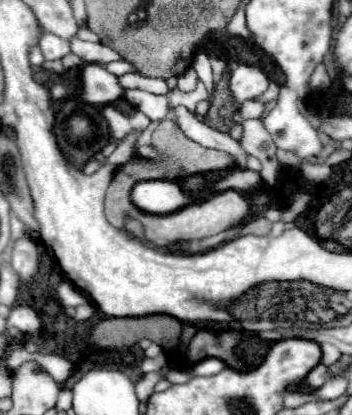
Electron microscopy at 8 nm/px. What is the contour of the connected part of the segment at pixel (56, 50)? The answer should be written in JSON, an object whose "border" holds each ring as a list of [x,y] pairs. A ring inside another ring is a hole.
{"border":[[[43,33],[41,39],[39,39],[39,47],[43,51],[43,57],[47,61],[55,61],[55,59],[61,59],[65,57],[71,49],[69,49],[69,41],[53,35],[53,33]]]}

